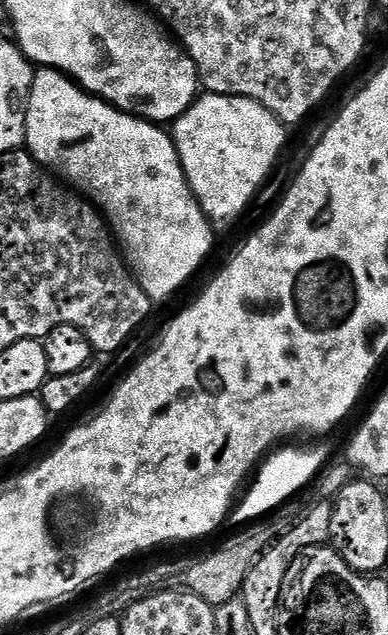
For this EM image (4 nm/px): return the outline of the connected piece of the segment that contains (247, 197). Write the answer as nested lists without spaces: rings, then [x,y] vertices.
[[[198,95],[188,110],[172,121],[171,135],[181,165],[210,221],[225,224],[244,214],[261,183],[276,166],[285,144],[285,132],[286,125],[270,108],[242,96]]]

